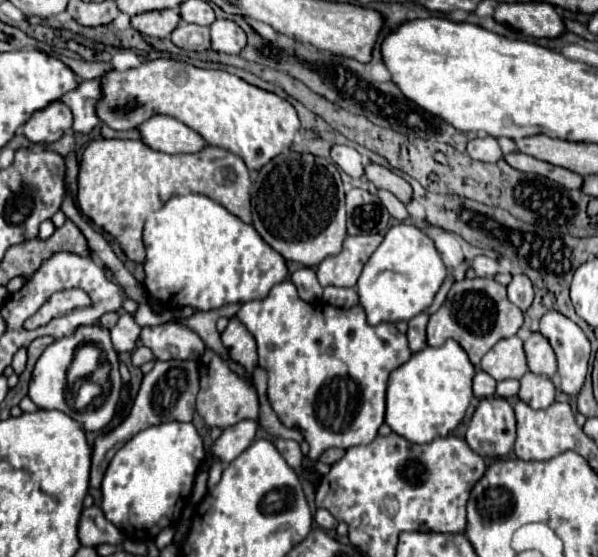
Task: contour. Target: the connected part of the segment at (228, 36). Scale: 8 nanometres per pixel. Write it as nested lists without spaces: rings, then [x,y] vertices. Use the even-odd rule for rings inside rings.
[[[216,19],[210,25],[210,35],[212,35],[212,49],[218,53],[238,55],[246,47],[246,33],[234,21]]]

